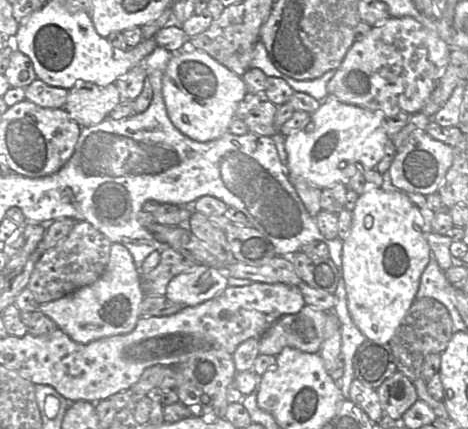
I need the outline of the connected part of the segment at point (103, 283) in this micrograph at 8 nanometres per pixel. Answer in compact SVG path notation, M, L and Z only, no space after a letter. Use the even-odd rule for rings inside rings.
M112 243L108 264L97 281L58 300L39 304L38 310L51 318L72 340L87 344L132 332L141 318L140 308L144 297L140 270L136 268L131 253L123 244Z

